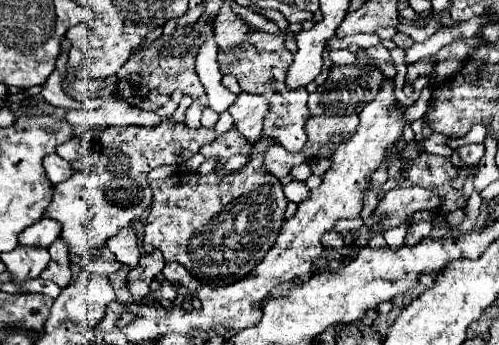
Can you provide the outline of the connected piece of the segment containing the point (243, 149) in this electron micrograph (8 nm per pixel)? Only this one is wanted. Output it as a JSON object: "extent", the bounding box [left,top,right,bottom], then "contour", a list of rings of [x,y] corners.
{"extent":[200,128,254,160],"contour":[[[232,128],[226,134],[218,136],[214,142],[204,144],[204,148],[200,148],[200,154],[204,154],[206,158],[212,156],[216,160],[228,160],[230,156],[236,156],[236,154],[250,156],[252,148],[254,148],[254,144],[248,144],[248,140],[244,140],[244,136],[240,136]]]}

